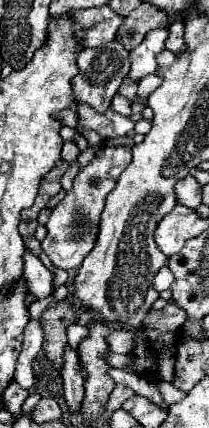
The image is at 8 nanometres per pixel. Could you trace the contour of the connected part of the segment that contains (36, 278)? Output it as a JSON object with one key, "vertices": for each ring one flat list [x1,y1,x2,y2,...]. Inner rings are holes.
{"vertices":[[31,251,25,253,25,273,23,273,23,277,25,277,31,293,37,299,51,295,53,275,51,275,51,271,47,271,47,267,41,263,41,259,35,257]]}

